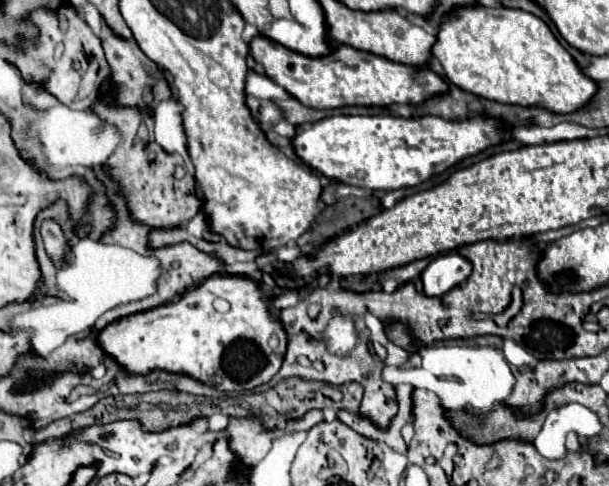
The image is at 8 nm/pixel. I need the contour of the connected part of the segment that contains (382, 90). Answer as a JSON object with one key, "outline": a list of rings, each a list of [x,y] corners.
{"outline":[[[255,35],[249,43],[253,59],[263,65],[265,75],[281,85],[289,95],[299,99],[307,107],[315,109],[335,109],[343,105],[417,105],[423,99],[445,93],[447,85],[439,75],[427,69],[409,67],[403,63],[393,63],[385,57],[357,51],[349,45],[331,45],[331,51],[321,57],[307,57],[295,53],[263,35]]]}

